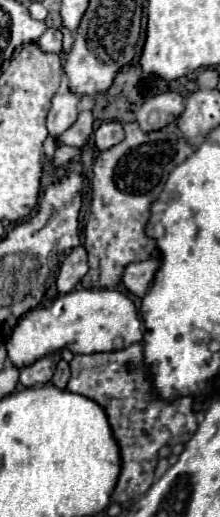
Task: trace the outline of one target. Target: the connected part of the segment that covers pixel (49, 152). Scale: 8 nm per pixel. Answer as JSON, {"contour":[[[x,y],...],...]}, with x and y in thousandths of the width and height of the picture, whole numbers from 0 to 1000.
{"contour":[[[300,176],[300,180],[264,180],[236,191],[236,207],[218,219],[218,269],[200,273],[200,304],[218,311],[245,308],[245,296],[264,288],[255,269],[327,246],[327,238],[355,226],[355,195],[364,188],[345,188],[336,180]]]}

